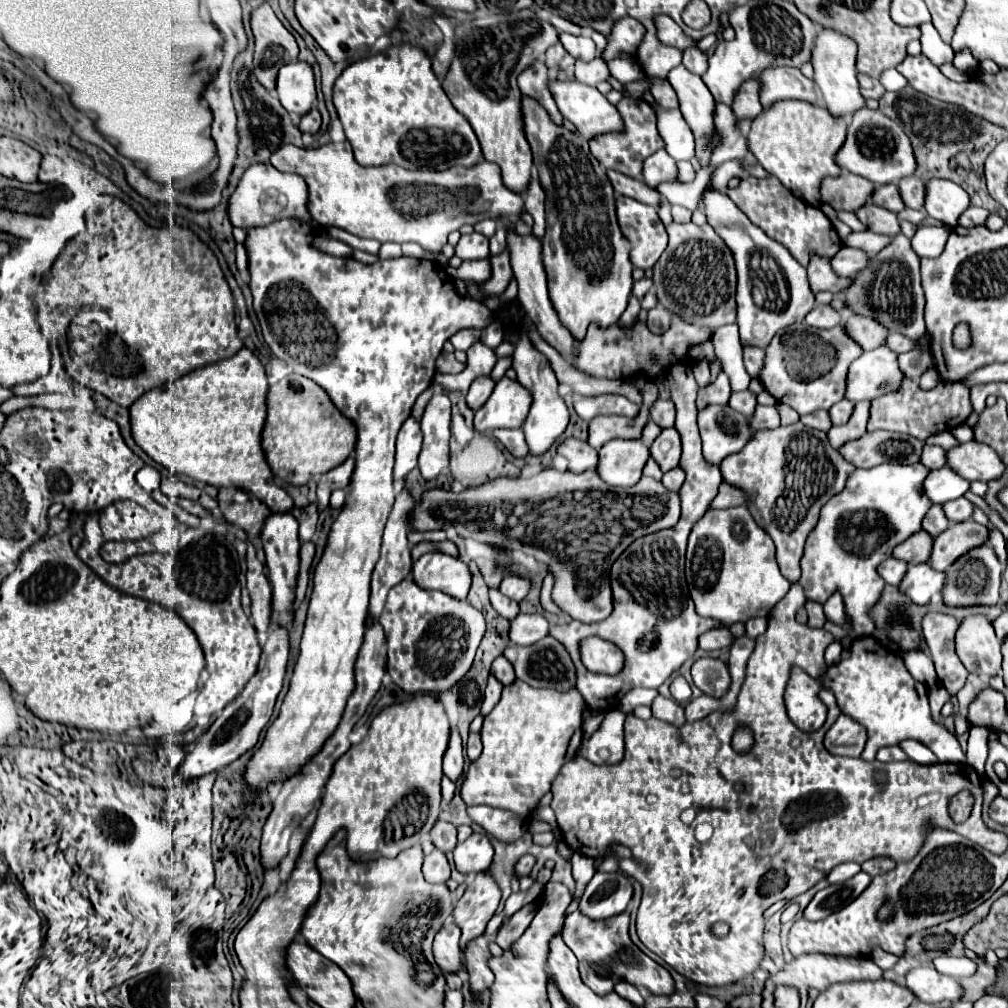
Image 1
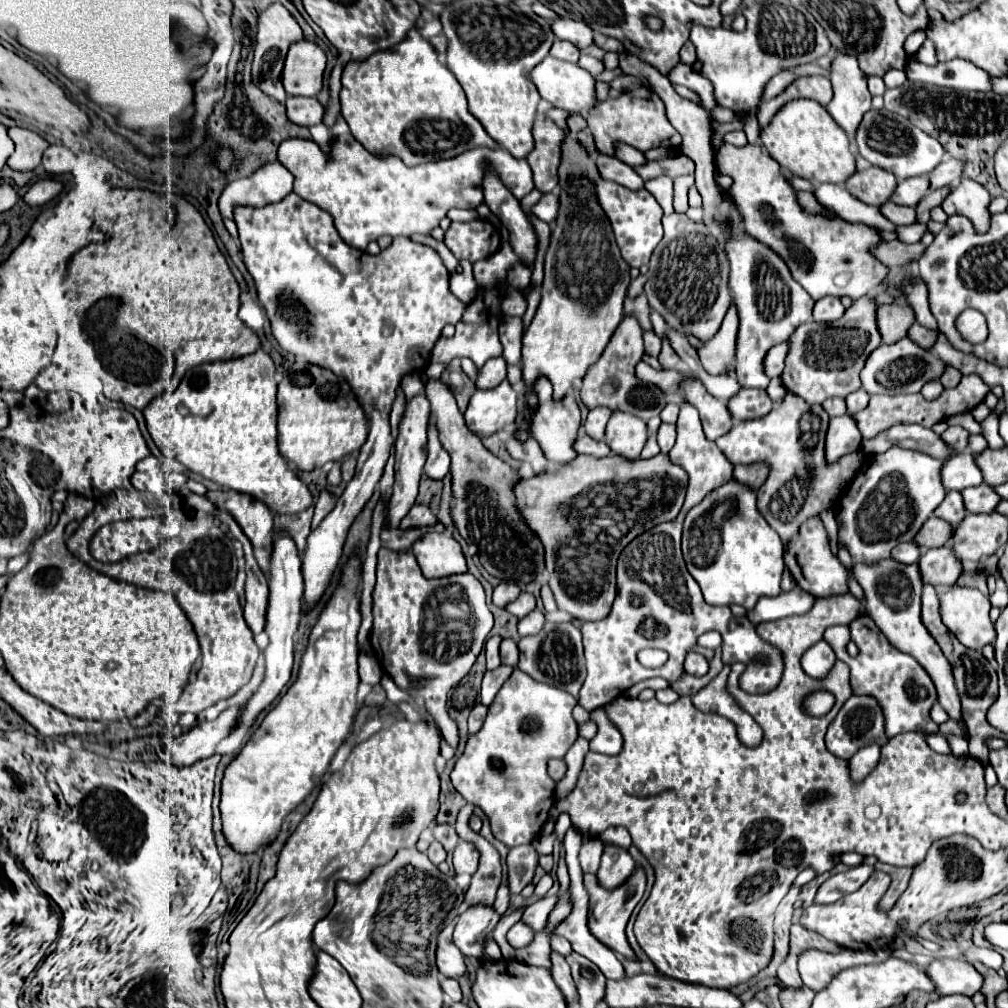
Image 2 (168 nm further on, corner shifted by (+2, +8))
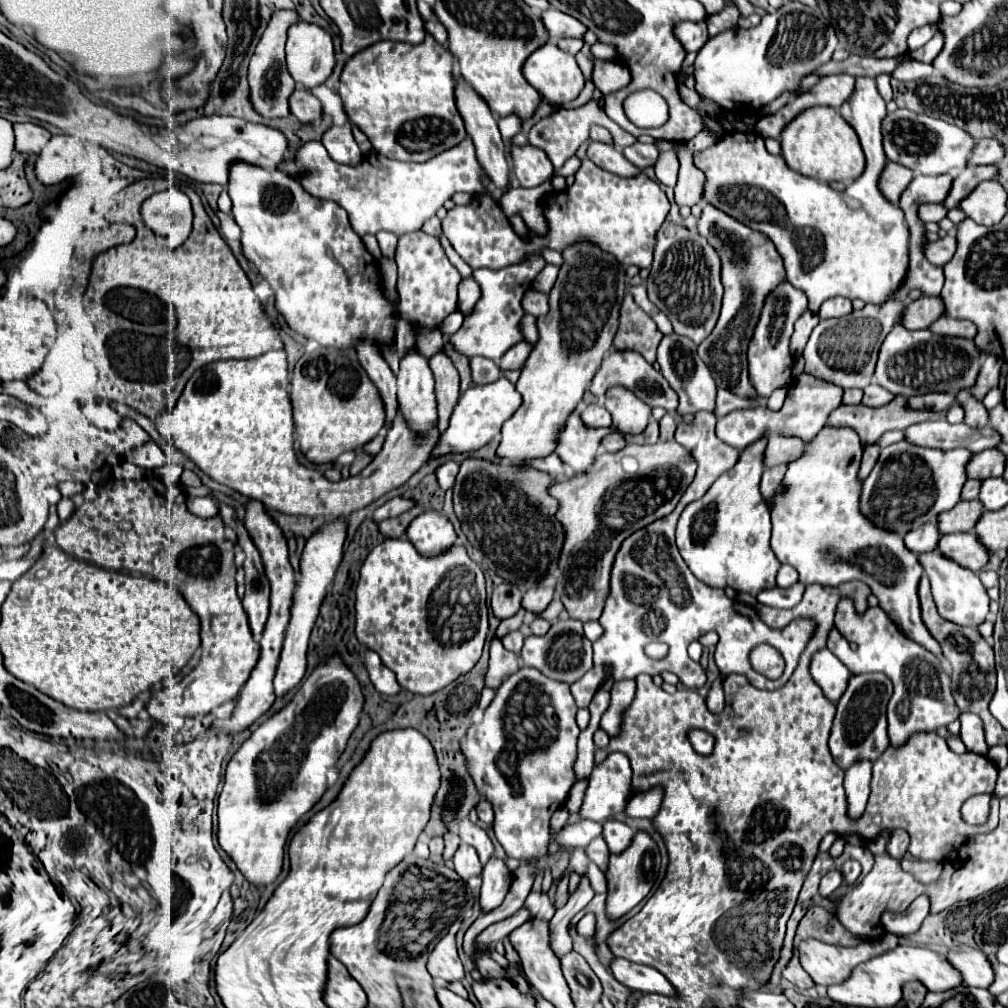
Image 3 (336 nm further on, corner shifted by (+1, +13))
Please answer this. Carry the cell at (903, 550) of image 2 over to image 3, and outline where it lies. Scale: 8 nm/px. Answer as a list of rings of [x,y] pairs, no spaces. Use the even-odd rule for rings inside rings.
[[[926,522],[924,526],[910,530],[910,534],[904,536],[906,548],[912,552],[922,552],[922,550],[934,550],[938,546],[940,532],[936,522]]]

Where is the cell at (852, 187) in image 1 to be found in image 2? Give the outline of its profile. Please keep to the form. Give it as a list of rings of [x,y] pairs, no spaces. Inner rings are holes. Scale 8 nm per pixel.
[[[865,167],[861,171],[855,171],[845,181],[845,189],[853,197],[875,207],[883,205],[889,199],[895,185],[897,185],[895,177],[879,167]]]

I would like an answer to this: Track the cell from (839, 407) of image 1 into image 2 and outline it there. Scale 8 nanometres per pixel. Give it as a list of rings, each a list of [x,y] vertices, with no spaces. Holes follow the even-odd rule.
[[[859,389],[859,391],[849,393],[849,395],[845,397],[845,403],[847,403],[847,413],[855,415],[855,413],[859,413],[859,411],[869,403],[869,395],[867,395],[863,389]]]

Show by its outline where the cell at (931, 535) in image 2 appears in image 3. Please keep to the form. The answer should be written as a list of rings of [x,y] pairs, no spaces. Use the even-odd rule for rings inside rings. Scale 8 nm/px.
[[[960,500],[952,510],[938,516],[938,528],[942,534],[952,532],[970,532],[980,520],[984,506],[980,500]]]

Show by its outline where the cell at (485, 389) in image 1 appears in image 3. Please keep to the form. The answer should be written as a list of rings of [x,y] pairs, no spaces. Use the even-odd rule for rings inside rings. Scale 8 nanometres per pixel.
[[[518,342],[518,346],[512,346],[500,362],[502,370],[520,370],[524,366],[524,362],[528,360],[530,352],[532,352],[532,344],[530,342]]]

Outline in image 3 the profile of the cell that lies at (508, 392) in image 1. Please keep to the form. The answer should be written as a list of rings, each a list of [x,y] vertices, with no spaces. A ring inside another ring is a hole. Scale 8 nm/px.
[[[504,376],[490,386],[468,388],[460,396],[458,404],[454,406],[454,412],[450,416],[450,426],[440,434],[438,444],[434,446],[430,456],[438,458],[438,456],[446,456],[446,454],[468,454],[468,452],[482,448],[496,434],[500,434],[502,424],[516,412],[518,406],[520,406],[520,394],[516,392],[514,384],[510,384]]]

